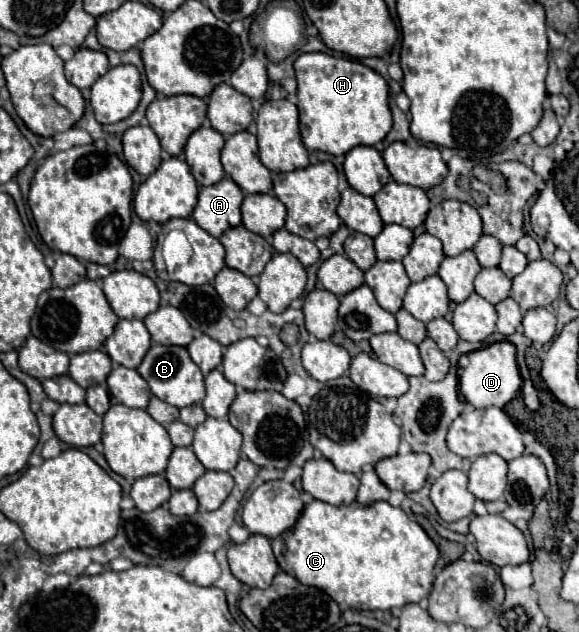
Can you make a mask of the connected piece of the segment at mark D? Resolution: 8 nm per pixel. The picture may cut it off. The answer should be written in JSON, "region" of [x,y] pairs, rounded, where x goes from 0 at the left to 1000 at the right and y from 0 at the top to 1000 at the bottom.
{"region":[[[881,540],[850,543],[826,555],[808,559],[808,581],[794,584],[791,612],[801,631],[819,644],[870,644],[898,616],[902,600],[891,578],[891,552]]]}

